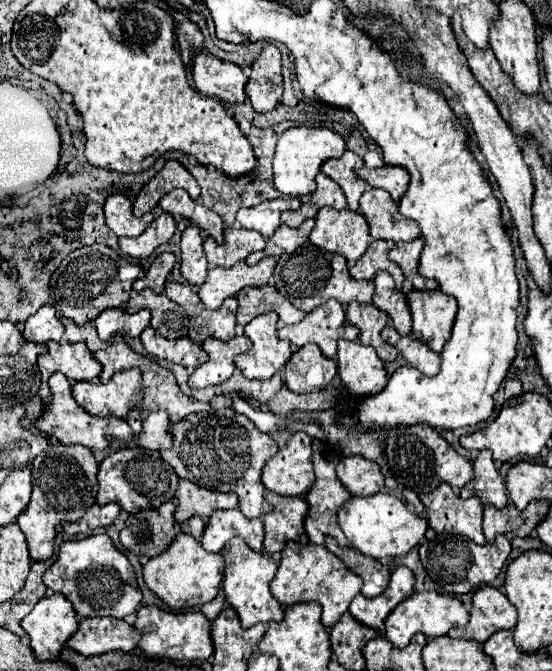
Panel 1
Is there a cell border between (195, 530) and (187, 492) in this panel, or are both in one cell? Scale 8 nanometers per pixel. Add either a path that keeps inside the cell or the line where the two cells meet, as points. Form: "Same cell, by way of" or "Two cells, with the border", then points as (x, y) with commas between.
Two cells, with the border (174, 501), (175, 520), (179, 524), (183, 524), (183, 522), (196, 515), (199, 515), (206, 521)

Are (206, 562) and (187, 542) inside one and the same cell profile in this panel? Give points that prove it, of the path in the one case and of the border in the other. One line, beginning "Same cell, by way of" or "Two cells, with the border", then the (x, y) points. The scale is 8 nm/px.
Same cell, by way of (193, 568)

